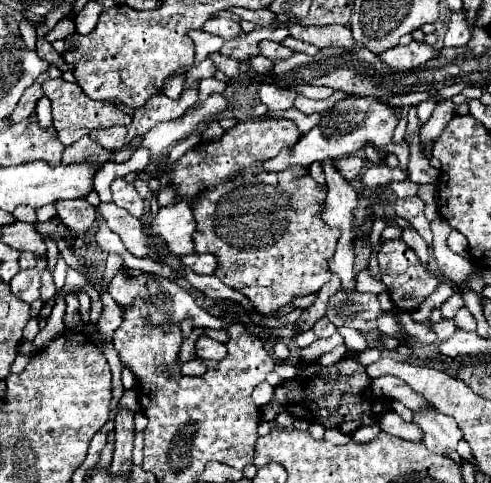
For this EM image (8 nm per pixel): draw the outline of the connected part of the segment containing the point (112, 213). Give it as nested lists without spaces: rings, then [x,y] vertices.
[[[101,202],[101,204],[97,206],[97,210],[99,210],[99,218],[101,218],[115,234],[119,234],[119,238],[123,240],[125,248],[127,248],[131,254],[135,254],[135,256],[139,256],[139,258],[157,260],[155,250],[149,246],[149,236],[145,234],[145,228],[143,228],[143,224],[141,224],[137,218],[133,218],[127,210],[115,206],[113,202],[109,202],[109,204]]]

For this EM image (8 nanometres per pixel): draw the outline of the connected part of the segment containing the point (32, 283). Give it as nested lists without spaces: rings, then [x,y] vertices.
[[[37,268],[31,270],[21,270],[13,280],[11,280],[11,290],[17,298],[31,302],[31,300],[39,300],[39,288],[41,288],[41,280],[39,280],[39,272]]]

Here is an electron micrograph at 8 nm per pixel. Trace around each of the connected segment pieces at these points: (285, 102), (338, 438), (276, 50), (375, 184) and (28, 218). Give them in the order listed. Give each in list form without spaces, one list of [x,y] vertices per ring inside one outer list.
[[[263,84],[259,90],[259,96],[261,96],[261,102],[269,110],[287,110],[293,106],[297,92],[293,88],[279,88],[273,84]]]
[[[327,428],[325,430],[325,440],[329,440],[331,444],[345,444],[351,440],[351,434],[341,432],[339,428]]]
[[[265,40],[265,42],[261,42],[261,54],[267,56],[269,60],[277,62],[277,60],[285,60],[285,58],[289,58],[293,52],[291,52],[289,48],[277,44],[277,42],[267,42],[267,40]]]
[[[379,164],[379,166],[371,166],[365,170],[361,182],[365,188],[379,188],[379,186],[387,186],[391,182],[397,180],[407,180],[409,172],[403,168],[389,168],[387,164]]]
[[[17,206],[13,216],[19,220],[19,222],[27,222],[27,224],[35,224],[37,222],[37,214],[31,206]]]

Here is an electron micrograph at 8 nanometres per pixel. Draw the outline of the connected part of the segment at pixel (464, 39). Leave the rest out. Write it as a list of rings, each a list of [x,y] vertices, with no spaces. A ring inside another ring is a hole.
[[[465,8],[461,12],[453,12],[449,16],[449,30],[445,34],[445,46],[465,46],[471,38],[471,26],[465,16]]]

